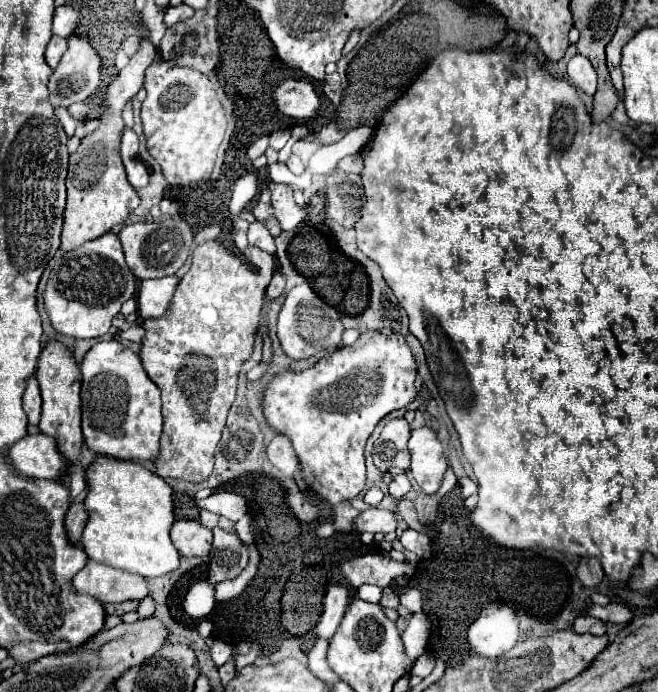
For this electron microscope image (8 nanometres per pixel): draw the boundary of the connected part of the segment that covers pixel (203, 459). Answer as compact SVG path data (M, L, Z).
M207 241L193 249L191 269L181 277L173 301L167 313L159 319L143 323L145 337L141 339L141 363L159 387L163 399L163 433L159 441L159 455L153 461L159 477L175 477L185 481L205 481L215 467L215 447L221 439L229 407L235 401L237 381L241 365L249 361L253 351L253 339L257 335L257 323L263 307L263 295L271 281L273 257L257 247L247 247L241 257L229 253L217 241Z

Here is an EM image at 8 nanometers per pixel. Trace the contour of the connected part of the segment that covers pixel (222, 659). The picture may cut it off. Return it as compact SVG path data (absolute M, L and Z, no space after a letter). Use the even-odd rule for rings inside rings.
M217 641L211 647L211 657L213 657L215 665L221 667L223 663L227 663L231 659L231 647L227 643L223 643L223 641Z

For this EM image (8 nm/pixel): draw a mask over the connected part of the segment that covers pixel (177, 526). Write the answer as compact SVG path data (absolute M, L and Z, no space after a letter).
M179 519L171 527L173 545L185 557L203 557L211 551L211 529L195 519Z

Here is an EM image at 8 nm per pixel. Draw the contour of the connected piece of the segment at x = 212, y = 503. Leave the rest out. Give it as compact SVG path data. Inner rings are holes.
M217 491L211 497L207 497L205 501L197 501L197 507L213 511L217 515L223 515L231 521L239 521L247 513L245 499L241 495L227 493L227 491Z

